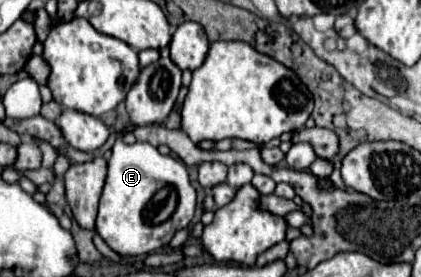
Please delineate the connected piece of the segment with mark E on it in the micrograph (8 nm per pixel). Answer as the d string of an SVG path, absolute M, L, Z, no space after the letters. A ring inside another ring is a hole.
M132 128L117 132L96 219L96 233L124 257L148 255L168 245L176 231L190 225L196 211L196 191L190 185L186 165L180 159L162 155L150 143L136 141L134 145L126 145L123 136Z

